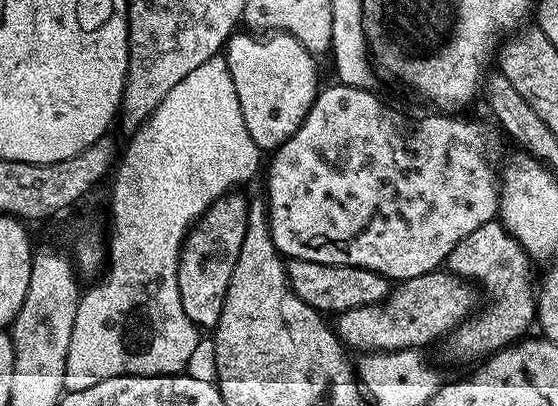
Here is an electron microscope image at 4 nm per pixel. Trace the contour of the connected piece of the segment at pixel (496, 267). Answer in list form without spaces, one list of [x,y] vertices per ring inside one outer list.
[[[499,221],[474,229],[474,233],[470,233],[470,237],[460,243],[458,251],[459,254],[451,260],[451,270],[465,280],[484,283],[489,303],[485,305],[484,311],[483,307],[477,310],[451,332],[452,355],[456,359],[484,361],[496,352],[523,340],[527,336],[524,334],[534,327],[538,302],[534,285],[532,289],[534,263],[522,244]]]

